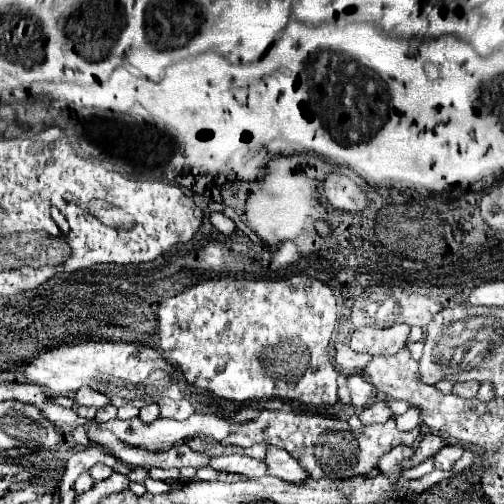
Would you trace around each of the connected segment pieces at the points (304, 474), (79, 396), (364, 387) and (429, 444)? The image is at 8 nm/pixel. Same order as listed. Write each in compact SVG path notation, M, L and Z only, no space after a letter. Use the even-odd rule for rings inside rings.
M268 447L266 465L268 465L270 475L280 477L290 483L304 483L310 477L310 473L302 469L302 465L288 451L278 449L278 447Z
M81 387L74 395L74 401L80 406L102 407L108 403L105 395L94 391L90 387Z
M350 375L346 379L346 385L350 389L350 397L352 397L352 405L356 409L364 409L364 405L368 403L370 395L372 395L372 385L362 377L362 375Z
M434 433L426 435L424 441L418 443L412 459L404 459L404 461L402 461L402 469L410 469L410 467L420 465L420 463L426 461L430 455L434 455L434 451L436 451L438 447L442 447L442 445L446 445L446 441L442 441L442 437L438 437L438 435L434 435Z

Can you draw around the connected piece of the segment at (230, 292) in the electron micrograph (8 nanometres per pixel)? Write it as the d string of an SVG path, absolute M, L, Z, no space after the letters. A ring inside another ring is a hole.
M296 275L282 281L246 279L206 279L188 291L164 299L158 309L159 343L166 357L176 363L184 379L226 401L290 399L304 405L336 405L338 371L328 355L328 343L338 323L336 297L328 285L310 277Z

